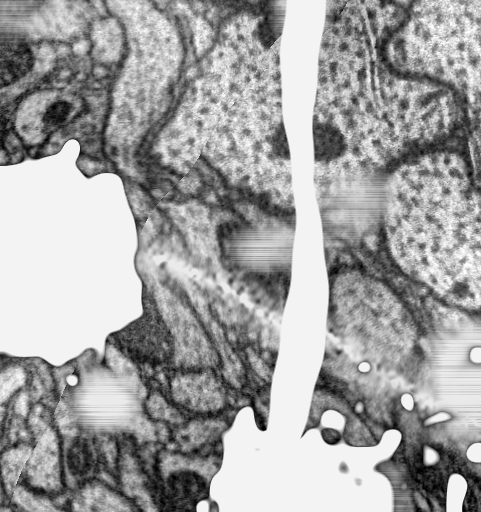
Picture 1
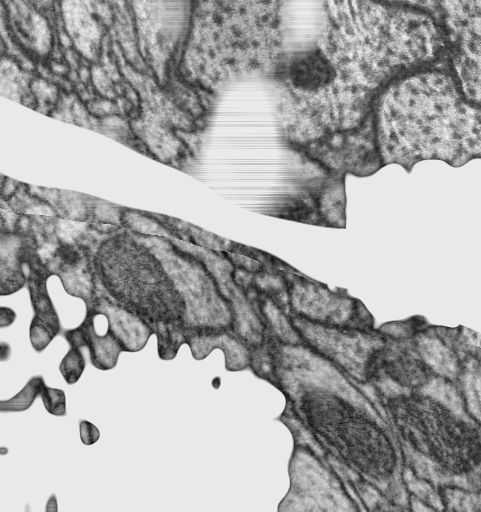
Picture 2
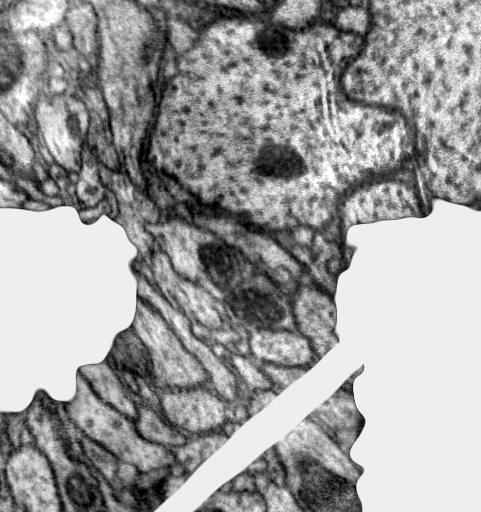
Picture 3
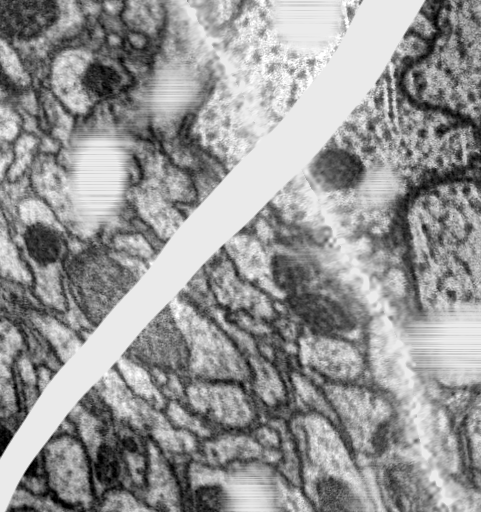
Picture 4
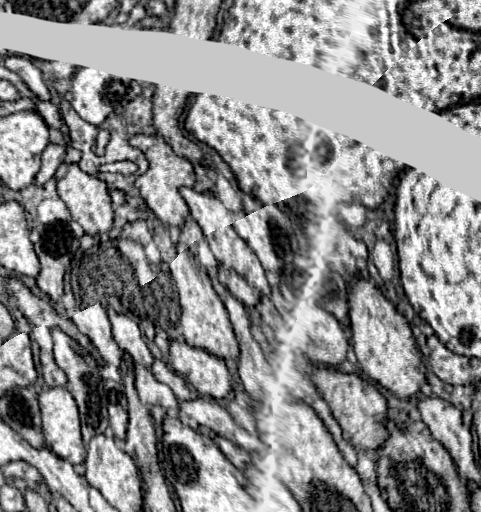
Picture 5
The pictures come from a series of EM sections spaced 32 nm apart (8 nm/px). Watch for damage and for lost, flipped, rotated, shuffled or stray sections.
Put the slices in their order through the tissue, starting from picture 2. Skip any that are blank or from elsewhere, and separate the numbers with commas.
2, 3, 1, 4, 5

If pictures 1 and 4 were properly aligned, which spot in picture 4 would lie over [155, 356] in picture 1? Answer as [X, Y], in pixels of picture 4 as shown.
[166, 361]

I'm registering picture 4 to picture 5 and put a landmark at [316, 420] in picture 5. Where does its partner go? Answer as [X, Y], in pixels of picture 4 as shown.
[331, 431]

